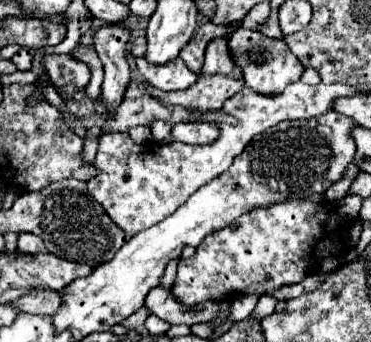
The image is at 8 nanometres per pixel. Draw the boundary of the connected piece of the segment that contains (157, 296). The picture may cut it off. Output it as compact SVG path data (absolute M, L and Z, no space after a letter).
M161 286L153 288L147 294L145 308L151 314L155 314L157 318L169 322L171 326L175 326L175 324L193 326L197 322L209 322L219 312L219 304L217 302L207 302L201 310L199 308L185 308L185 306L181 306L175 300L171 290L163 290Z

